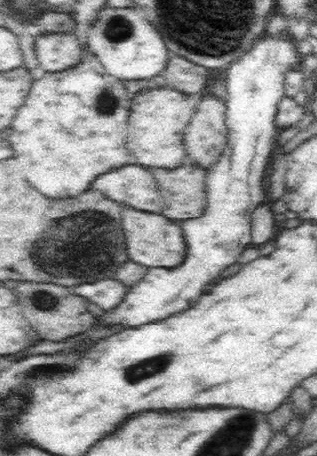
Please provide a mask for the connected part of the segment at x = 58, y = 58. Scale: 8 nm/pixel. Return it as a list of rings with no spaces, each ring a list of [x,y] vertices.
[[[43,32],[34,37],[39,73],[61,72],[79,64],[82,46],[75,36],[65,33]]]

